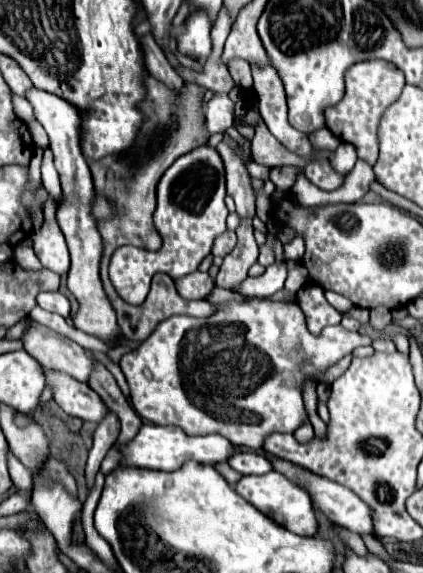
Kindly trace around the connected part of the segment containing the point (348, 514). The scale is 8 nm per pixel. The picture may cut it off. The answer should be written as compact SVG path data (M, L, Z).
M269 456L267 460L271 460L271 466L273 466L275 472L287 476L287 480L291 480L293 484L299 484L299 488L303 488L311 496L311 502L315 504L315 508L319 512L323 512L331 522L337 522L337 524L341 524L341 526L345 526L345 528L349 528L349 530L353 530L357 534L373 534L373 536L377 536L375 528L373 528L369 506L357 494L353 494L349 488L345 488L345 486L341 486L337 482L331 482L329 478L317 476L317 474L309 472L307 468L301 468L301 466L293 464L293 462L281 460L277 456Z

